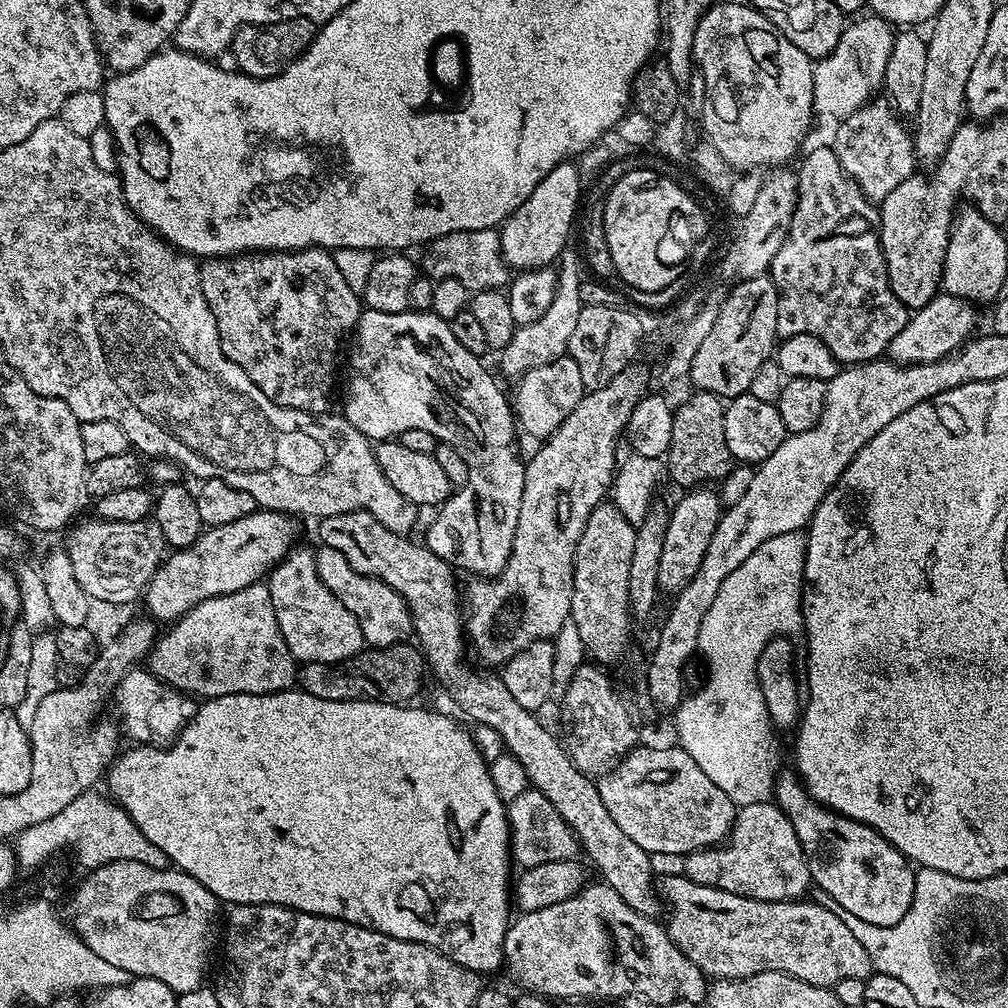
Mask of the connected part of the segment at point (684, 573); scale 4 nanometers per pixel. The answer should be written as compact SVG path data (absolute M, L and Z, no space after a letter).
M701 486L683 493L684 496L676 505L671 505L668 513L668 525L662 542L662 558L658 558L658 586L661 593L675 594L698 574L706 546L714 538L714 530L722 515L719 491L708 486Z

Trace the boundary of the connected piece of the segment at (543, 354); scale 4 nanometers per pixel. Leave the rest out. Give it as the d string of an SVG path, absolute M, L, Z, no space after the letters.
M572 246L565 248L558 261L554 298L546 314L542 314L538 322L519 325L510 342L506 342L506 346L495 353L496 364L506 375L519 378L538 366L546 366L546 362L554 362L565 356L570 338L578 326L578 314L582 314L586 303L586 297L580 293L580 268L582 272L581 253Z

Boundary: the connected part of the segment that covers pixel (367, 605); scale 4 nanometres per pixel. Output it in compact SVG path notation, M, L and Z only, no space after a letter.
M323 546L315 549L316 565L318 566L318 578L326 582L326 586L358 618L358 626L362 626L365 645L369 648L385 648L395 644L405 643L413 635L412 615L406 606L406 602L386 582L382 582L373 576L358 574L338 550Z

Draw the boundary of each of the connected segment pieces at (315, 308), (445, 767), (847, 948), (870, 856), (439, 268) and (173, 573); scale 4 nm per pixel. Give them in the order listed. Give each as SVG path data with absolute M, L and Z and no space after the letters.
M299 248L297 252L245 252L235 256L208 258L200 264L200 285L202 294L206 294L206 302L214 314L214 322L218 326L222 354L226 354L226 358L230 358L230 362L242 366L242 370L246 370L246 374L250 378L250 382L254 382L254 386L258 386L258 390L262 390L262 394L266 394L266 398L270 398L270 402L283 408L317 414L327 413L331 409L328 407L332 404L332 391L336 388L336 371L339 368L341 371L342 368L340 351L343 348L345 351L346 341L356 331L356 323L362 311L362 300L358 293L350 288L349 283L342 278L342 273L335 265L335 258L329 249Z
M289 690L289 691L287 691L287 692L271 692L271 693L270 693L270 694L262 694L262 695L261 695L261 696L259 696L259 695L258 695L258 694L226 694L226 695L225 695L225 696L214 696L214 697L211 697L211 698L208 698L208 699L205 699L205 700L204 700L204 701L203 701L203 703L201 703L201 704L200 704L200 705L199 705L199 708L198 708L198 710L197 710L197 712L196 712L196 713L195 713L195 714L194 714L194 716L193 716L193 718L192 718L192 720L191 720L191 721L189 721L189 723L188 723L188 725L187 725L187 726L185 726L185 728L184 728L184 729L183 729L183 730L181 730L181 732L180 732L180 736L179 736L179 737L177 737L177 739L176 739L176 740L175 740L175 743L173 743L173 744L172 744L172 745L171 745L171 746L168 746L168 747L165 747L165 748L164 748L164 749L163 749L163 750L157 750L157 749L156 749L156 748L155 748L155 747L152 747L152 746L140 746L140 747L144 747L144 748L136 748L136 749L134 749L134 750L133 750L133 752L128 752L128 753L126 753L126 754L125 754L125 756L124 756L124 753L123 753L123 754L120 754L120 755L117 755L117 757L116 757L116 759L115 759L115 760L113 760L113 762L112 762L112 767L111 767L111 768L109 768L109 769L108 769L108 771L107 771L107 773L106 773L106 784L107 784L107 780L108 780L108 788L109 788L109 790L110 790L110 791L112 791L112 793L110 793L110 796L111 796L111 799L112 799L112 800L113 800L113 801L115 801L115 803L116 803L116 804L118 804L118 805L120 805L120 806L121 806L121 807L123 807L123 808L124 808L124 809L125 809L125 811L127 811L127 812L128 812L128 814L129 814L129 816L130 816L130 818L132 818L132 819L133 819L133 820L134 820L134 822L135 822L135 823L136 823L136 824L137 824L137 826L138 826L138 829L140 829L140 831L141 831L141 832L142 832L142 834L144 834L144 835L145 835L145 836L146 836L146 838L148 838L148 839L149 839L149 840L150 840L150 842L152 842L152 843L154 843L154 845L155 845L155 846L158 846L158 848L159 848L159 849L160 849L160 850L163 850L163 851L164 851L164 854L166 854L166 855L168 855L168 856L169 856L169 858L170 858L170 860L171 860L171 863L172 863L172 864L173 864L173 865L175 865L175 867L176 867L176 868L177 868L177 869L180 869L180 871L182 871L182 872L185 872L185 873L186 873L186 874L187 874L187 875L190 875L190 876L193 876L193 877L194 877L194 879L197 879L197 880L198 880L198 882L200 882L200 883L201 883L201 884L202 884L202 886L206 886L206 888L207 888L207 889L208 889L208 890L210 890L210 892L211 892L211 894L212 894L212 895L214 895L214 896L216 896L216 897L217 897L217 899L218 899L218 900L219 900L219 901L220 901L220 902L223 902L223 903L224 903L224 904L225 904L225 905L228 905L228 906L231 906L231 905L234 905L234 904L277 904L277 905L278 905L278 906L286 906L286 907L287 907L287 908L293 908L293 909L294 909L294 910L298 910L298 911L299 911L299 912L309 912L309 913L310 913L310 914L314 914L314 915L315 915L315 916L332 916L332 917L333 917L333 918L334 918L334 919L336 919L336 920L345 920L345 921L346 921L346 922L350 922L350 923L351 923L351 924L361 924L361 926L363 926L363 927L364 927L364 928L372 928L372 929L373 929L373 930L374 930L374 931L376 931L376 932L381 932L381 933L382 933L382 934L386 934L386 935L387 935L387 936L393 936L393 937L394 937L394 938L402 938L402 939L403 939L403 940L412 940L412 941L414 941L414 943L416 943L416 944L425 944L425 945L426 945L426 946L430 946L430 947L431 947L431 948L437 948L437 950L438 950L438 951L439 951L439 952L440 952L440 953L441 953L441 954L443 954L443 955L444 955L444 956L448 956L448 957L449 957L449 958L450 958L450 959L452 959L452 960L453 960L453 961L454 961L454 962L458 962L458 963L459 963L459 964L461 964L461 965L462 965L462 967L464 967L464 968L468 968L468 969L469 969L469 970L470 970L470 971L471 971L471 972L478 972L478 973L481 973L481 974L487 974L487 972L492 972L492 971L494 971L494 970L495 970L495 968L496 968L496 967L497 967L497 968L498 968L498 969L499 969L499 968L500 968L500 967L501 967L501 965L503 965L503 962L504 962L504 936L505 936L505 935L506 935L506 934L507 934L507 933L508 933L508 925L509 925L509 923L510 923L510 916L509 916L509 917L508 917L508 904L509 904L509 908L510 908L510 876L509 876L509 880L508 880L508 864L509 864L509 865L510 865L510 841L509 841L509 838L508 838L508 810L507 810L507 807L506 807L506 802L505 802L505 800L503 800L503 798L501 798L501 797L500 797L500 796L499 796L499 794L498 794L498 790L496 790L496 789L495 789L495 786L494 786L494 780L493 780L493 778L491 778L491 770L490 770L490 768L489 768L489 765L490 765L490 764L489 764L489 761L487 761L487 760L484 760L484 759L483 759L483 758L482 758L482 754L481 754L481 753L480 753L480 751L479 751L479 750L478 750L478 746L477 746L477 745L476 745L476 744L475 744L475 743L474 743L474 742L473 742L473 741L472 741L472 733L471 733L471 731L469 731L469 729L468 729L468 728L467 728L467 727L465 727L465 728L463 728L463 726L462 726L462 725L460 725L460 724L459 724L459 722L458 722L458 721L456 721L456 720L455 720L455 718L454 718L454 717L452 717L452 716L443 716L443 714L442 714L442 713L440 713L440 712L427 712L427 710L426 710L426 709L424 709L424 708L412 708L412 707L416 707L416 706L401 706L401 705L400 705L400 704L399 704L399 703L396 703L396 702L385 702L385 701L384 701L384 700L383 700L383 699L380 699L380 698L373 698L373 699L370 699L370 700L331 700L331 699L330 699L330 698L314 698L314 694L306 694L306 693L305 693L305 692L302 692L302 691L299 691L299 690Z
M683 874L668 876L664 881L659 881L658 895L666 905L666 912L668 908L668 920L666 919L668 937L674 942L674 946L678 946L678 950L682 950L682 954L686 954L686 958L690 958L690 962L694 962L694 966L698 966L698 970L704 972L705 977L741 980L743 976L753 976L763 972L781 972L782 974L790 974L802 982L810 982L819 988L831 989L842 978L858 978L865 981L869 976L873 975L874 969L870 962L870 954L866 954L866 948L862 946L862 942L858 942L858 938L854 938L854 934L846 926L846 922L842 922L842 918L838 918L836 911L829 907L827 903L824 903L825 905L815 904L814 901L808 900L809 898L788 901L756 901L754 898L744 897L738 893L727 893L726 890L696 885Z
M795 771L782 772L774 780L774 801L794 826L794 833L798 836L798 842L801 843L806 862L809 864L812 884L816 888L820 887L836 908L854 914L854 918L862 918L862 922L870 922L879 928L889 928L902 922L902 918L906 918L906 910L910 910L910 906L914 902L914 882L917 869L897 848L893 847L890 842L886 842L886 838L882 838L882 834L878 830L857 820L846 818L842 814L832 811L831 808L819 804L805 790L804 781Z
M496 228L462 230L454 234L439 236L437 240L431 241L423 249L423 252L423 275L433 281L454 278L458 282L462 282L462 286L466 286L469 293L490 290L491 288L503 289L509 283L510 269L508 263L504 261L500 234Z
M257 510L246 514L246 518L238 518L238 522L205 527L193 544L175 549L156 569L142 596L142 604L148 607L147 615L156 622L161 622L160 620L175 622L196 604L206 602L215 596L234 594L246 586L261 583L268 573L297 547L299 540L296 539L300 536L300 524L301 521L297 517L290 516L286 512L269 514L264 510Z

